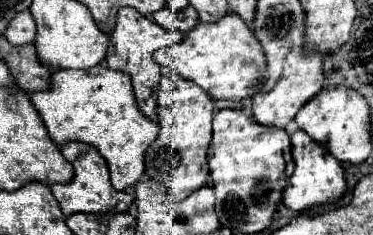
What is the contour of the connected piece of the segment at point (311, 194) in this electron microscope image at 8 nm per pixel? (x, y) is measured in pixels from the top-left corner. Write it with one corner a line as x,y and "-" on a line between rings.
295,131
291,135
291,151
295,161
295,171
289,177
287,187
283,189
283,203
291,211
305,211
319,203
331,203
343,195
345,191
343,167
337,159
333,159
331,153
327,153
323,145
315,143
305,131

